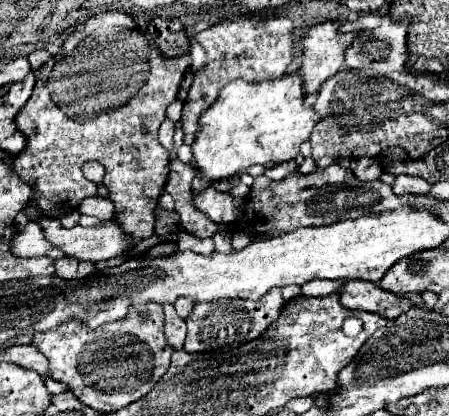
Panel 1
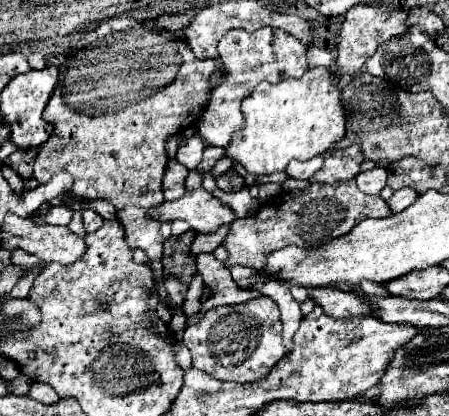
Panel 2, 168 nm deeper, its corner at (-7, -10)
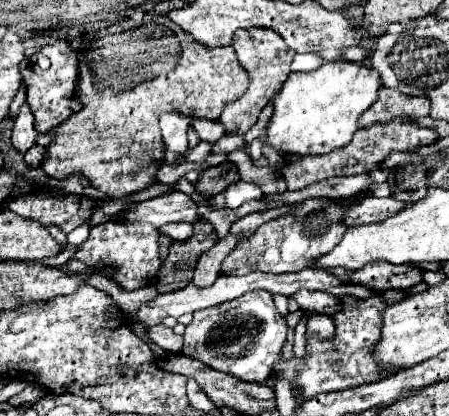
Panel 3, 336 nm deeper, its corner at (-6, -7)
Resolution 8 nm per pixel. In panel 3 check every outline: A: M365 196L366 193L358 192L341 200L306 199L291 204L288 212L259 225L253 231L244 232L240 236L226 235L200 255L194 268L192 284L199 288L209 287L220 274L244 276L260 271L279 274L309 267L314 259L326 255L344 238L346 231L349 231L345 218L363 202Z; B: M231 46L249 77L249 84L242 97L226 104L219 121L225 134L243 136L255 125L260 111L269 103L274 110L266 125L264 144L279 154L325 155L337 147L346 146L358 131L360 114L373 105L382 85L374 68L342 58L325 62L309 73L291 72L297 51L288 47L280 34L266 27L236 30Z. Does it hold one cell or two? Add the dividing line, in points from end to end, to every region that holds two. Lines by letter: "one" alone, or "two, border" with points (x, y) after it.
A: two, border (253, 233), (243, 235), (225, 255), (220, 264), (221, 273)
B: two, border (291, 72), (270, 97), (269, 102)

